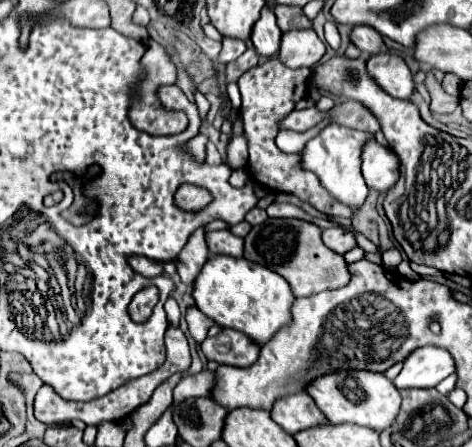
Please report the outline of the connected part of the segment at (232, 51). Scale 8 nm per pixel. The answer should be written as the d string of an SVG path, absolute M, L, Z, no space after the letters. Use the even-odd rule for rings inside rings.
M223 37L222 51L221 55L219 55L219 59L221 59L221 63L229 63L229 61L241 57L241 55L245 53L245 49L247 49L247 47L245 47L245 41Z

